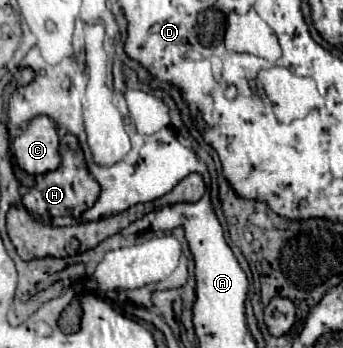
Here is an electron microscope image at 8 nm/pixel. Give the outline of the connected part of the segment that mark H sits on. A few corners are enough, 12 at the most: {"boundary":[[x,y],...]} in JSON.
{"boundary":[[76,136],[60,140],[60,168],[22,198],[34,216],[88,210],[100,184]]}

